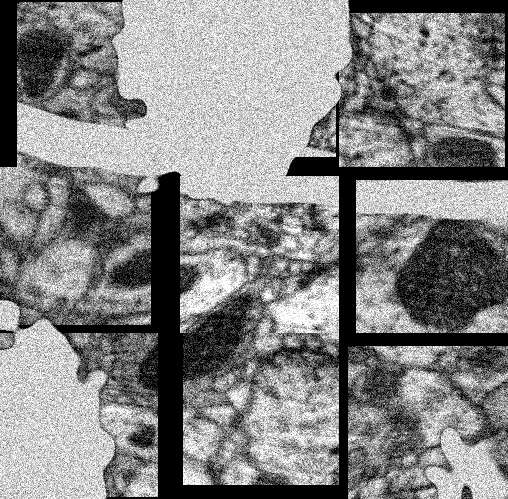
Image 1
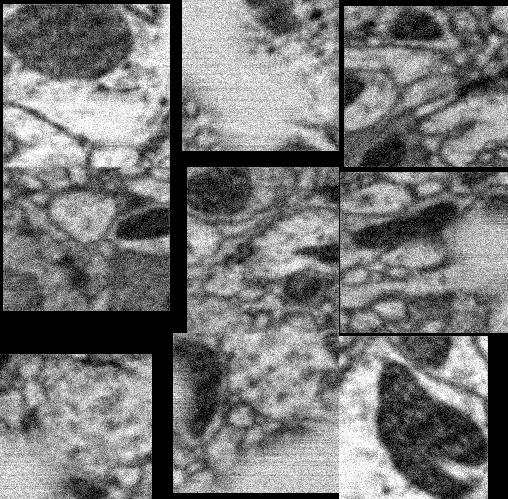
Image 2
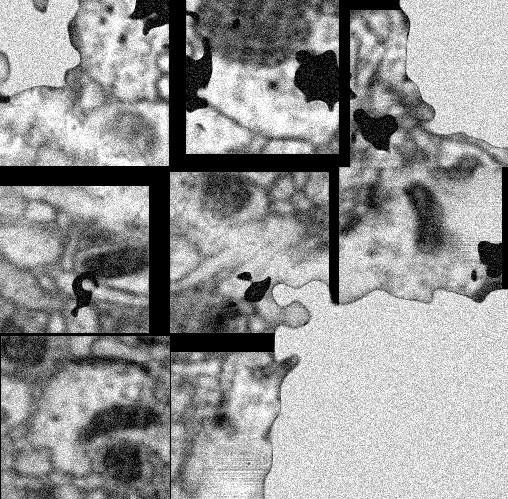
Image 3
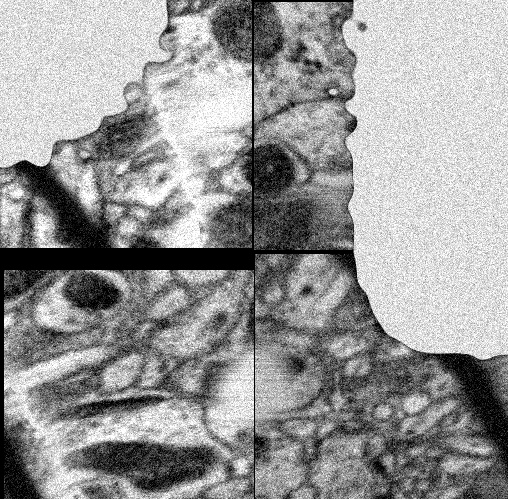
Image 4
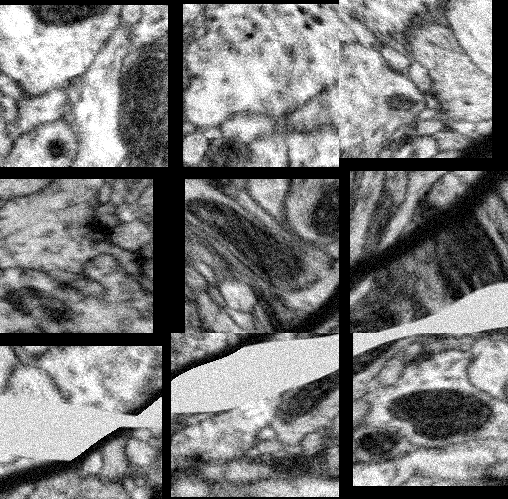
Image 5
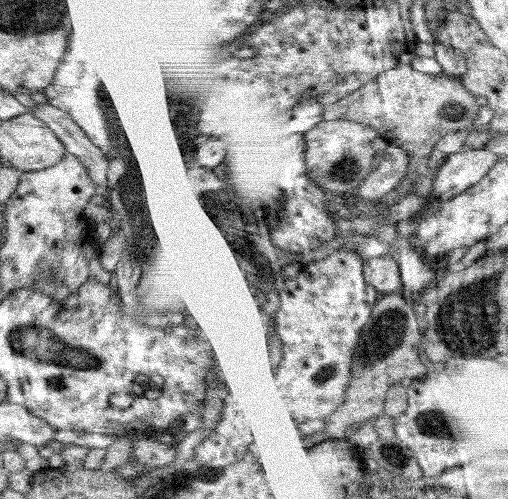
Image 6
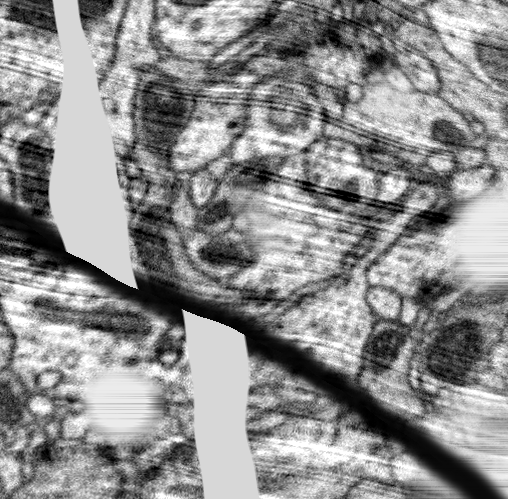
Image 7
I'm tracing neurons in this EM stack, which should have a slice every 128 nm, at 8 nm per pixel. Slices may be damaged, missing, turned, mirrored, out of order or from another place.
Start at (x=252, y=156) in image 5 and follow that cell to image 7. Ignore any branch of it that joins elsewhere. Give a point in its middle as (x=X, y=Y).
(x=299, y=242)

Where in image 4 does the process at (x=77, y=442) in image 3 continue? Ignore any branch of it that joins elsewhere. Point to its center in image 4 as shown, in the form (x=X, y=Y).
(x=152, y=441)

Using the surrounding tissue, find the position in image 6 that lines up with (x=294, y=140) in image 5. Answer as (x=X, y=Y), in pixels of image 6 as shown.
(x=309, y=133)

